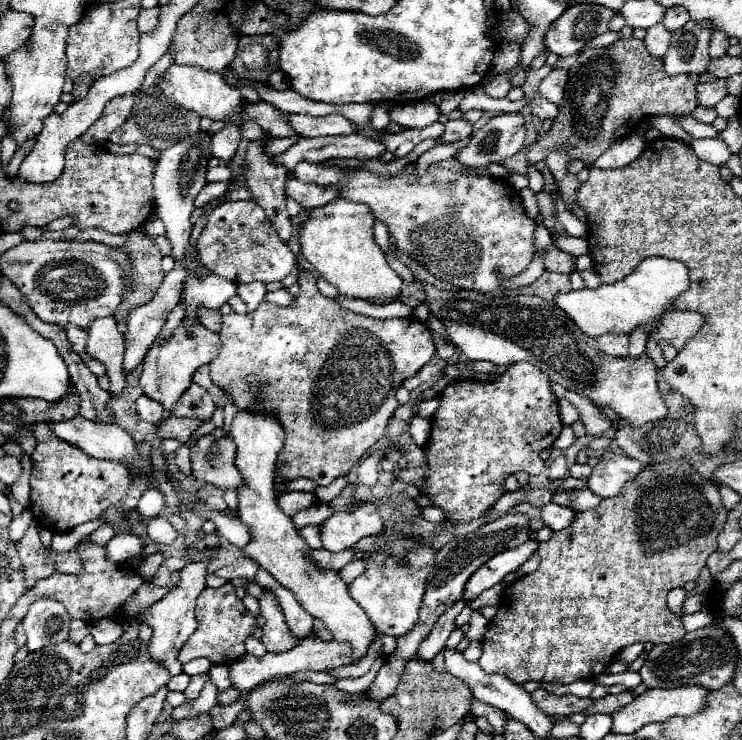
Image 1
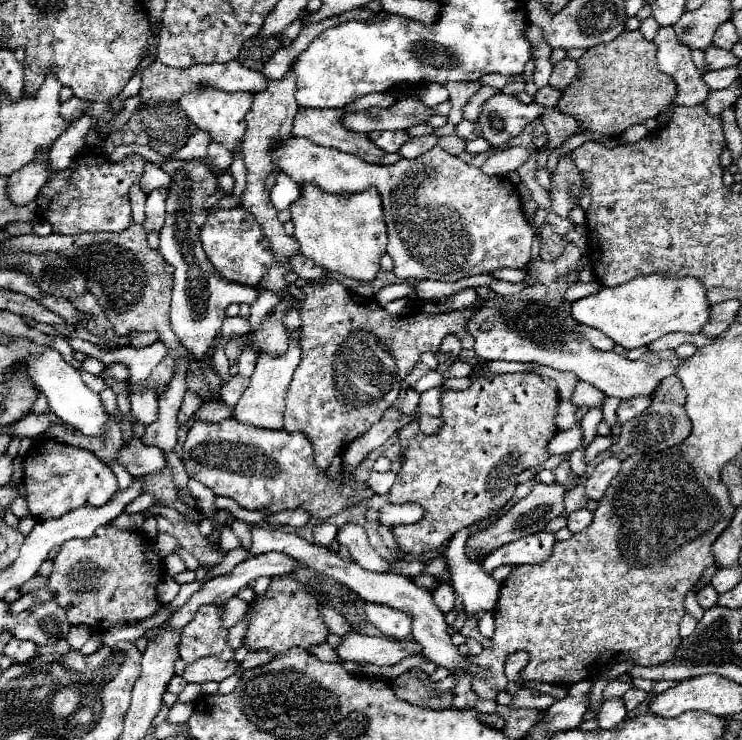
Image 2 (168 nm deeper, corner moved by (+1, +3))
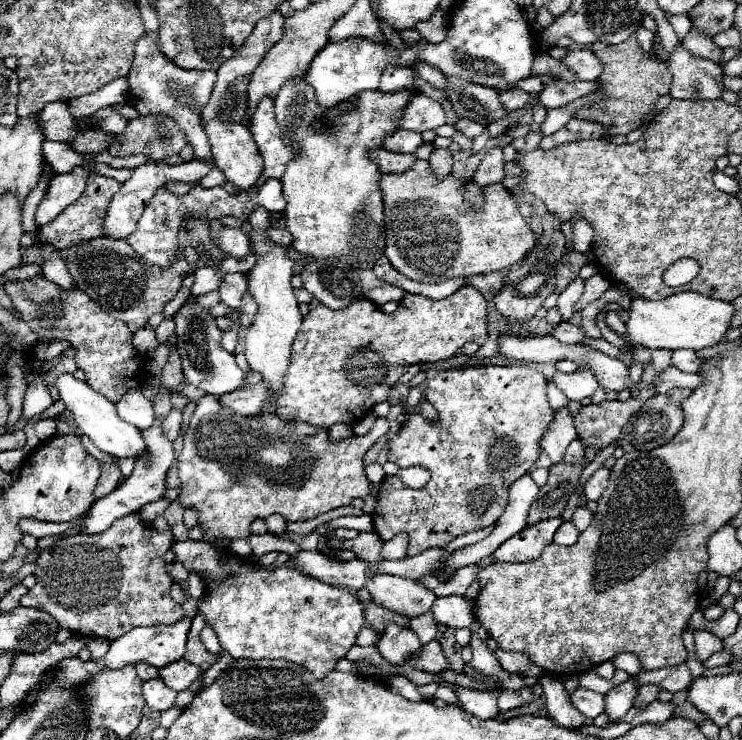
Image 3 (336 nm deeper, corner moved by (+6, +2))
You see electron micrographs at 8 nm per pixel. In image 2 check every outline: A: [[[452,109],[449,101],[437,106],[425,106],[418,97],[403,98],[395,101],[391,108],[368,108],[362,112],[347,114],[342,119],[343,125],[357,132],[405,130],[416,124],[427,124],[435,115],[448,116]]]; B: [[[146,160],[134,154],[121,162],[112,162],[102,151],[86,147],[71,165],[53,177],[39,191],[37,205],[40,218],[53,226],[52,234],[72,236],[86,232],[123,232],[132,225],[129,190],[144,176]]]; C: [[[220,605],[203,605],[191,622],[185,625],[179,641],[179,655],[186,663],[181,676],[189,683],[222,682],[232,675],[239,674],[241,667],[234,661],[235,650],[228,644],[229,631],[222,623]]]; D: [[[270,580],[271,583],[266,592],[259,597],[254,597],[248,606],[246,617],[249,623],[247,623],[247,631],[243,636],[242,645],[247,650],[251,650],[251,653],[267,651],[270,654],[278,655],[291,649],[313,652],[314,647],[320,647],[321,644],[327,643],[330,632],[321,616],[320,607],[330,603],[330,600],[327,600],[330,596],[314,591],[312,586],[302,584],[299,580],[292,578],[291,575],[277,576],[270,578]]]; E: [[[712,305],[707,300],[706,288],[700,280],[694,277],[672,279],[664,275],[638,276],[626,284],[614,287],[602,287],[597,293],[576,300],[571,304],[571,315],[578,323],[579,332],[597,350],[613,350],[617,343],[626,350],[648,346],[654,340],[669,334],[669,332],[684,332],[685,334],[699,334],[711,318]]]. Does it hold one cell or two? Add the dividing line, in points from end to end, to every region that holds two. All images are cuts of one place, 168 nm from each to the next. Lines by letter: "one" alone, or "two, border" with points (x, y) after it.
A: one
B: one
C: two, border (233, 661), (208, 655), (199, 657), (191, 663), (186, 663)
D: one
E: two, border (578, 324), (582, 323), (595, 327), (605, 333), (615, 343)

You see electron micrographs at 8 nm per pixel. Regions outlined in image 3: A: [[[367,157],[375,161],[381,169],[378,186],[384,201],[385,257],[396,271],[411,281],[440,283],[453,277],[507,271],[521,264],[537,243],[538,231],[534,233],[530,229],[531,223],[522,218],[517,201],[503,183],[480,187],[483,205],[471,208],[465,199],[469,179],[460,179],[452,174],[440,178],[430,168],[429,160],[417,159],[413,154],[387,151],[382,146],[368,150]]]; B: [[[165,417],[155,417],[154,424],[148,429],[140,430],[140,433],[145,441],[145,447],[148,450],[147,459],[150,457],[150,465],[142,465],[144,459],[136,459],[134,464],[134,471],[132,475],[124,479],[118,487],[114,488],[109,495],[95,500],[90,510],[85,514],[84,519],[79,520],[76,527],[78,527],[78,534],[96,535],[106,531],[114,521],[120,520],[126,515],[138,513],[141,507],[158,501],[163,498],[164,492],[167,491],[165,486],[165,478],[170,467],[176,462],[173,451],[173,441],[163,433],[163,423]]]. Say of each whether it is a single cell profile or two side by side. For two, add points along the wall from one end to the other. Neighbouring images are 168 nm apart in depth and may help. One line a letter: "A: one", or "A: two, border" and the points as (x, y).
A: two, border (416, 158), (402, 172), (381, 174)
B: one

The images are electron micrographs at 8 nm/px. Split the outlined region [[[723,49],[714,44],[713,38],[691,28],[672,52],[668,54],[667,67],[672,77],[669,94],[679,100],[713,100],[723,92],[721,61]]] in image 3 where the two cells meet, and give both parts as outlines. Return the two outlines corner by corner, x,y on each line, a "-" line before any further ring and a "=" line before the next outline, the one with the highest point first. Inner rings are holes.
691,28
680,43
695,57
716,63
721,61
723,49
714,44
713,38
708,37
705,33
700,33
697,29
=
677,45
668,54
667,67
672,77
669,94
679,100
713,100
723,92
721,64
695,57

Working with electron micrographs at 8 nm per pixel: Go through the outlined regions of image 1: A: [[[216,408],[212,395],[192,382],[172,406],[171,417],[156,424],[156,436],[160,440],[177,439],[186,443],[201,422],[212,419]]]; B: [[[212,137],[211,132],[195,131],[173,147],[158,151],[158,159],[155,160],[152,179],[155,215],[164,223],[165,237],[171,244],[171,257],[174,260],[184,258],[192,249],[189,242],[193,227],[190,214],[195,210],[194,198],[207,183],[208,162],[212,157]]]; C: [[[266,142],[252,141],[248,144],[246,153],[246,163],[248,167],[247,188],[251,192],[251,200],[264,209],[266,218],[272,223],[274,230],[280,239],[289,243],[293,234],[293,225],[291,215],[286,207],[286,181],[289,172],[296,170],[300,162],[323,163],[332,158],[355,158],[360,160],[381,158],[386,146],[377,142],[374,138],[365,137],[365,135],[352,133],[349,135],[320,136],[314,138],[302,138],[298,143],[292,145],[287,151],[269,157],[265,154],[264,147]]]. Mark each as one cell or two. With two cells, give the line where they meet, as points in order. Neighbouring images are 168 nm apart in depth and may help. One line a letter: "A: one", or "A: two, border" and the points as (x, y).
A: two, border (171, 416), (195, 418), (200, 422)
B: one
C: two, border (271, 157), (271, 162), (274, 165), (281, 165), (288, 172)

